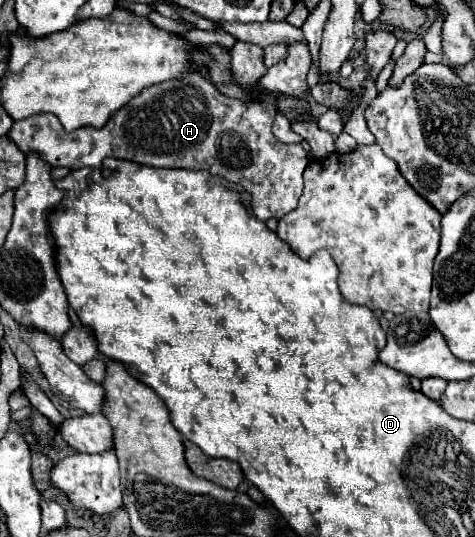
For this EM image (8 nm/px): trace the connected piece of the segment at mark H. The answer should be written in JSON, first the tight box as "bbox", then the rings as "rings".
{"bbox":[21,73,309,221],"rings":[[[185,73],[179,79],[163,81],[159,85],[151,85],[143,89],[137,97],[133,97],[127,105],[123,105],[117,113],[109,117],[109,121],[101,127],[81,127],[81,149],[67,149],[61,139],[69,137],[65,129],[61,129],[61,123],[57,117],[49,113],[33,115],[21,121],[21,131],[25,131],[27,139],[31,143],[49,147],[49,149],[21,149],[21,153],[37,153],[43,161],[55,167],[67,167],[67,169],[81,169],[81,167],[99,167],[103,159],[115,157],[115,159],[129,159],[139,165],[151,165],[151,167],[167,167],[167,169],[207,169],[211,175],[221,175],[227,183],[237,183],[245,187],[251,195],[251,209],[257,215],[257,219],[267,221],[271,217],[281,219],[289,211],[297,207],[297,201],[303,193],[303,171],[309,163],[307,153],[301,145],[287,145],[281,143],[273,131],[273,119],[277,115],[277,109],[271,103],[261,101],[239,101],[229,99],[221,95],[211,81],[207,81],[199,73]]]}

